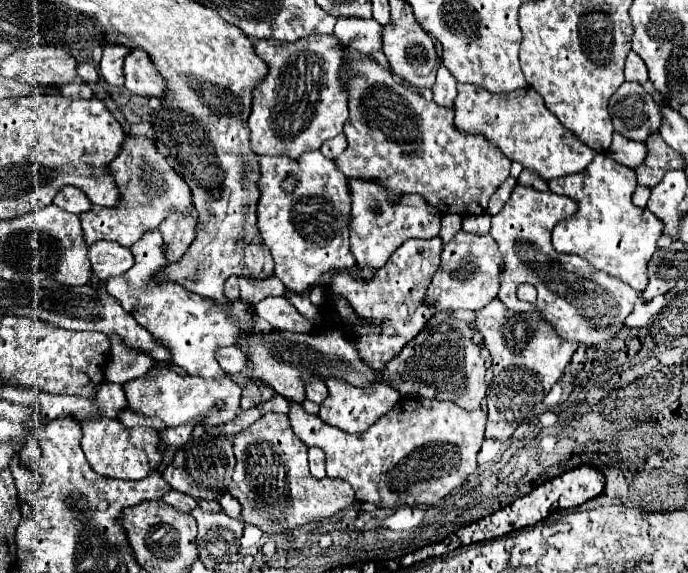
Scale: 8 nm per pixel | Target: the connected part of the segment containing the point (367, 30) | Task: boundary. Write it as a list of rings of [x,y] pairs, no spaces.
[[[338,19],[334,35],[362,55],[372,55],[382,47],[382,25],[374,19]]]

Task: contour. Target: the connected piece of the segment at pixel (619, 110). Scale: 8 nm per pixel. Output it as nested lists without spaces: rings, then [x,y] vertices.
[[[622,83],[610,99],[614,129],[628,139],[644,141],[660,127],[660,101],[646,93],[640,83]]]

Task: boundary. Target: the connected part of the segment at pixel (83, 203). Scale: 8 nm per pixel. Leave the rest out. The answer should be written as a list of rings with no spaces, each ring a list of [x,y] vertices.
[[[64,187],[62,191],[58,191],[58,195],[54,197],[54,203],[74,215],[82,215],[82,211],[88,211],[88,207],[92,207],[92,203],[86,199],[86,195],[82,195],[76,187]]]

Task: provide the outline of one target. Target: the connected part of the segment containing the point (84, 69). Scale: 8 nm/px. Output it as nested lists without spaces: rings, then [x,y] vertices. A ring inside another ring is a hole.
[[[80,63],[76,71],[78,71],[78,79],[84,81],[84,83],[94,83],[94,81],[98,81],[98,71],[96,71],[94,67],[90,67],[88,63]]]

